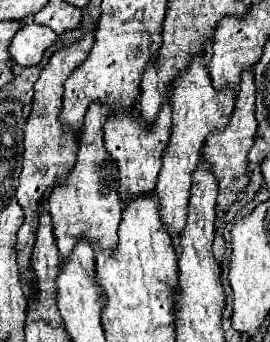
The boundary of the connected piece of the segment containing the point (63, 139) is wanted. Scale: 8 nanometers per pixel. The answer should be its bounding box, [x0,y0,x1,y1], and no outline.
[17,30,95,282]

